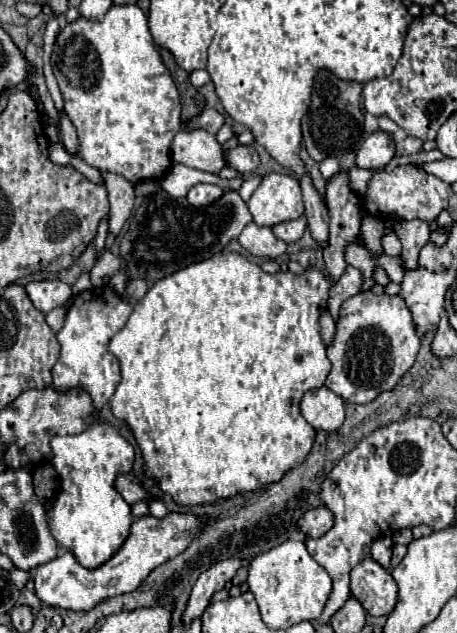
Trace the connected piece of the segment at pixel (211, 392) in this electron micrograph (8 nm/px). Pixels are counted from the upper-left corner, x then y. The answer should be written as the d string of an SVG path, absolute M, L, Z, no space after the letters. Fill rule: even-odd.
M229 252L195 262L187 268L181 268L179 272L173 272L171 276L165 276L163 280L157 280L147 290L147 294L133 306L133 314L129 316L127 324L109 342L109 352L115 354L121 364L121 382L115 394L111 396L109 404L113 416L125 420L125 424L133 432L135 442L143 454L143 464L149 478L153 478L159 490L169 494L175 504L203 506L213 504L217 500L233 498L237 494L255 492L265 484L279 482L291 468L303 464L315 442L315 428L301 416L299 402L307 390L321 388L331 370L331 362L325 356L325 346L319 332L319 316L323 308L327 308L331 288L333 280L317 268L307 268L301 274L293 272L267 274L257 264L249 262L245 256Z

